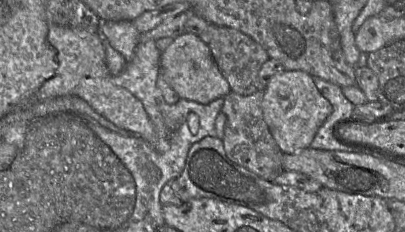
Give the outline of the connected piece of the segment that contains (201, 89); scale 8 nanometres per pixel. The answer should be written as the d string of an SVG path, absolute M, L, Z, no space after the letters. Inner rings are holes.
M182 33L160 54L160 75L177 93L179 98L208 104L217 98L224 98L231 90L221 74L210 48L199 36Z

